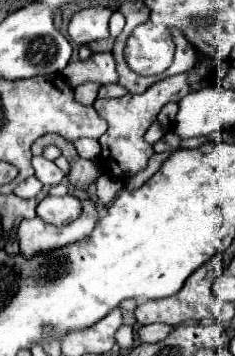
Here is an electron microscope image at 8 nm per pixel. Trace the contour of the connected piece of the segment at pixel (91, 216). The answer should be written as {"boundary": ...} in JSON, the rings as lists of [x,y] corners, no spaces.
{"boundary":[[[83,199],[83,211],[81,215],[61,227],[49,225],[41,221],[39,217],[35,219],[23,219],[19,225],[19,249],[25,259],[31,259],[33,255],[39,255],[41,251],[51,251],[55,247],[67,247],[69,243],[85,239],[95,223],[99,219],[97,205],[91,199]]]}

